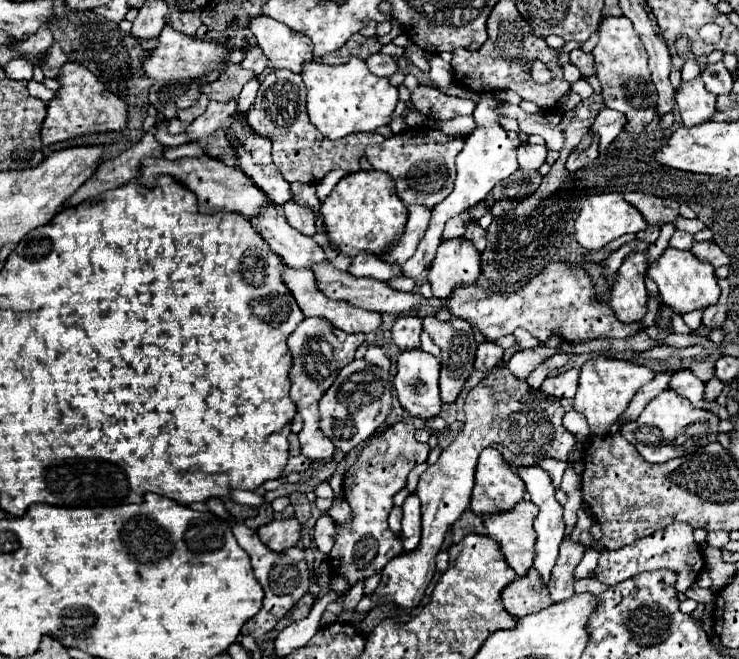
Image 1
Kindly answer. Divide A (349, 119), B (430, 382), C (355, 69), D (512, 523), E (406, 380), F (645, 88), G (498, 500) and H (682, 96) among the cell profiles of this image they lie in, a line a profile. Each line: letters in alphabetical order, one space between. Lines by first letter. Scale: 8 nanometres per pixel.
A C
B E
D
F
G
H

